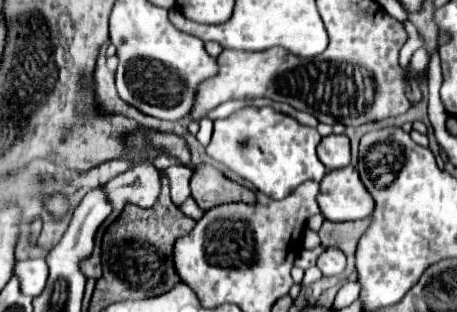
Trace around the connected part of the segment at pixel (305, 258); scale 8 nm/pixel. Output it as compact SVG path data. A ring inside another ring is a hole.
M319 245L313 250L303 250L298 257L296 257L294 261L294 266L300 267L304 270L306 270L309 267L315 266L316 261L318 257L320 256L320 253L324 251L324 247L322 245Z

